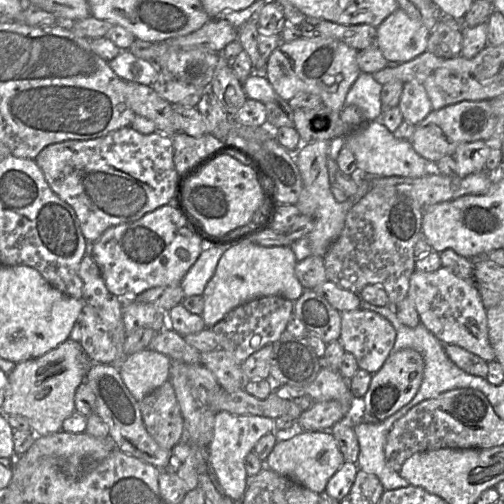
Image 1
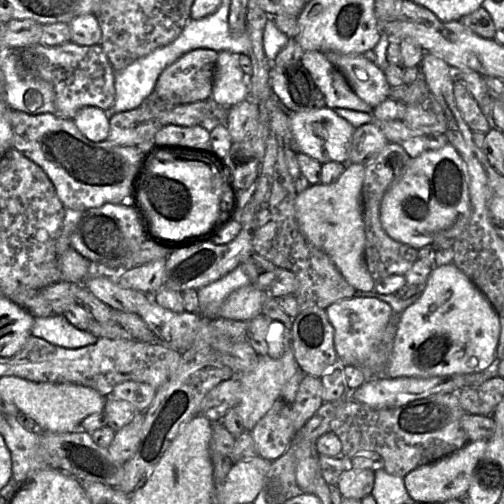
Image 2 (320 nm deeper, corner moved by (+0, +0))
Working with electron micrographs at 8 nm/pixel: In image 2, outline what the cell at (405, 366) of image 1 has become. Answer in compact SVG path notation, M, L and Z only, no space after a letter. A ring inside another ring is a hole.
M453 262L434 265L418 300L399 317L387 378L484 371L496 359L499 335L499 317L473 282Z

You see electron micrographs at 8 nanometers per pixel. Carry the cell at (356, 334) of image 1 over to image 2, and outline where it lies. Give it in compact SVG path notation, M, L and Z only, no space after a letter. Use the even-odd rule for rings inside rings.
M374 297L343 298L325 309L334 329L334 345L342 365L360 366L382 339L394 314L392 307Z

